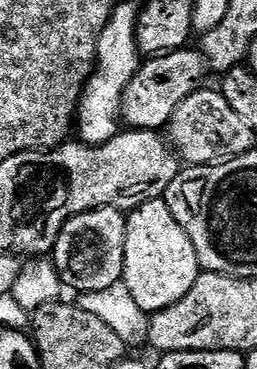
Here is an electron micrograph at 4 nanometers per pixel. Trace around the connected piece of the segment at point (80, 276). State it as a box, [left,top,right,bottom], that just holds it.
[50,207,126,293]

